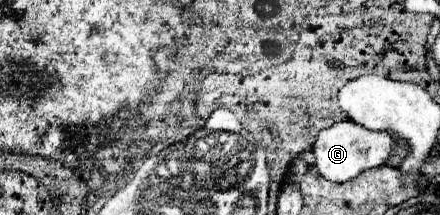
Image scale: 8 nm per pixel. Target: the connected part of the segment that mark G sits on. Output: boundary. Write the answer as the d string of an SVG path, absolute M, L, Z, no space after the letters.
M339 121L339 123L333 123L331 127L319 131L317 141L313 145L315 165L325 179L335 181L335 183L345 183L349 179L353 179L355 175L363 173L365 169L385 165L391 145L393 145L393 139L387 133L369 131L361 125L353 125L353 121Z

